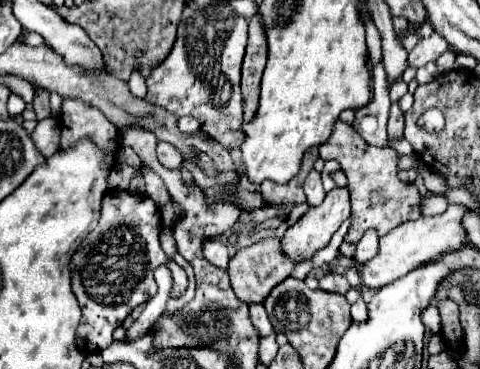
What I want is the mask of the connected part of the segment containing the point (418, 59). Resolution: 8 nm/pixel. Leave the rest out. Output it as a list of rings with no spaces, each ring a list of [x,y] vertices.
[[[434,32],[430,38],[420,38],[420,42],[408,54],[408,66],[420,68],[426,62],[436,60],[444,50],[448,50],[448,44],[446,44],[446,40],[440,34]]]

